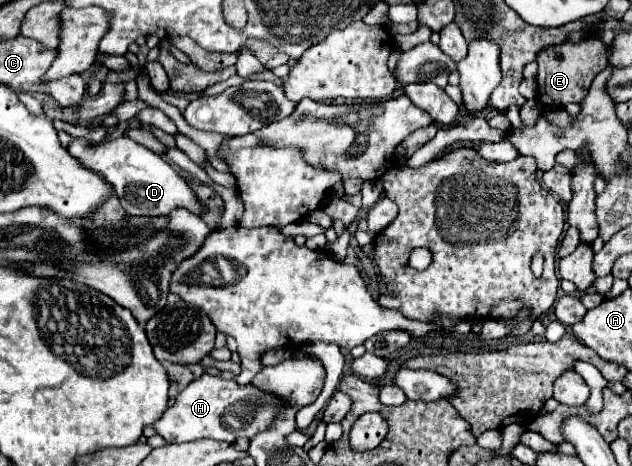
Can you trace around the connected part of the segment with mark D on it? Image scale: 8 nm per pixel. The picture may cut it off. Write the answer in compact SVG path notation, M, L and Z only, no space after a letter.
M127 135L111 141L101 141L99 145L91 145L83 137L73 137L69 143L69 153L85 167L101 173L107 181L111 181L111 185L115 185L115 193L127 215L169 215L175 207L185 207L191 209L191 213L201 213L201 205L197 203L197 197L185 179L159 155L135 143Z

